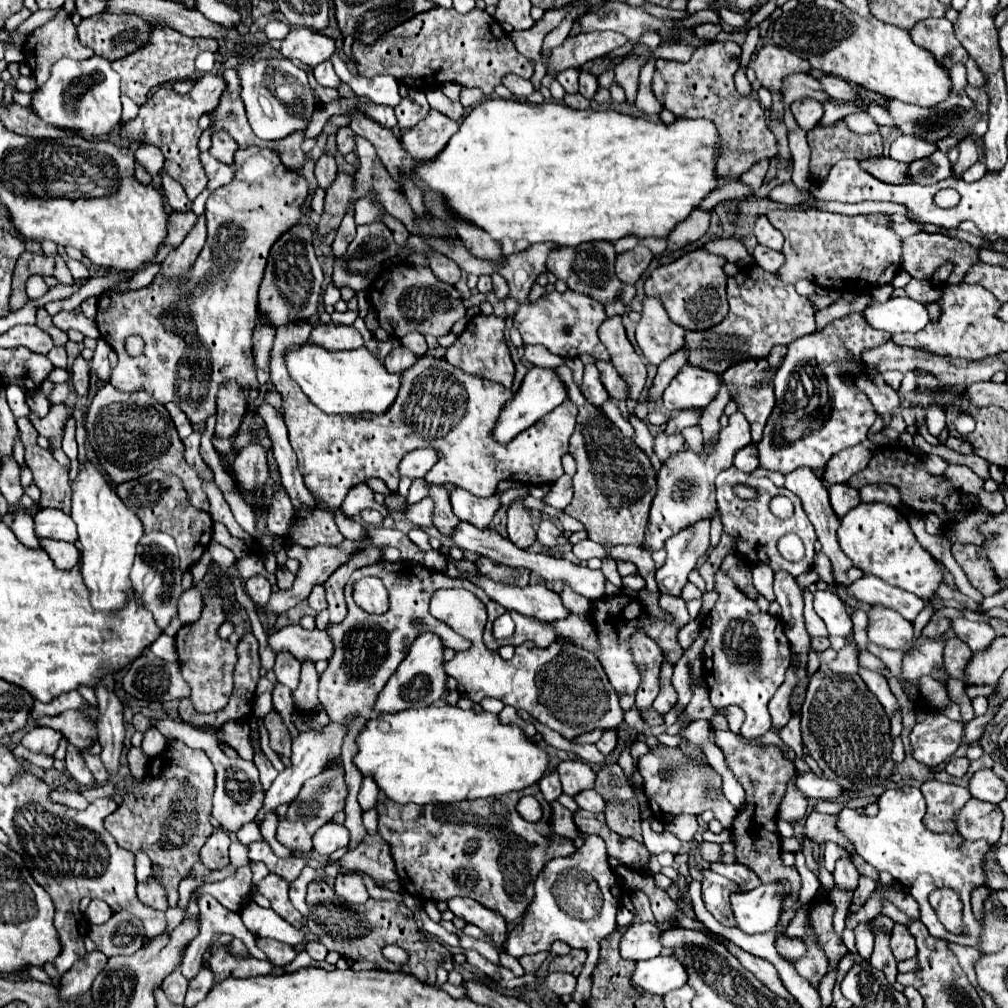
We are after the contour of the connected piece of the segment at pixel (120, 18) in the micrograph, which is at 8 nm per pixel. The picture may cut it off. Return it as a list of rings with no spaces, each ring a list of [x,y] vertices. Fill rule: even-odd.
[[[100,13],[76,27],[78,39],[84,47],[90,47],[94,55],[116,61],[148,43],[152,25],[144,25],[140,17],[134,15],[114,15]]]

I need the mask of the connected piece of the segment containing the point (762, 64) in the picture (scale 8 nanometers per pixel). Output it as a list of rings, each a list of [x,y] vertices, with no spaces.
[[[764,45],[756,51],[752,59],[752,69],[756,71],[758,81],[770,91],[778,91],[782,79],[790,73],[808,73],[810,65],[806,59],[796,57],[792,51],[778,45]]]

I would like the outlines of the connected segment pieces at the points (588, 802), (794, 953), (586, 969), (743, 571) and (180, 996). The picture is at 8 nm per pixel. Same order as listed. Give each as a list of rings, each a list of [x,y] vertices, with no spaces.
[[[588,789],[588,791],[582,791],[578,793],[576,797],[576,803],[580,805],[580,809],[586,809],[586,811],[592,811],[592,813],[602,813],[604,807],[606,807],[606,801],[600,793],[596,793],[594,789]]]
[[[780,935],[776,939],[776,949],[778,953],[786,959],[786,961],[792,961],[792,959],[798,959],[806,953],[806,945],[800,941],[800,939],[788,939],[784,935]]]
[[[586,835],[584,845],[572,857],[566,857],[560,869],[556,869],[556,859],[552,859],[546,863],[546,869],[540,871],[534,881],[534,899],[522,921],[506,939],[504,951],[518,959],[522,955],[550,951],[554,941],[566,941],[570,947],[588,949],[590,962],[585,962],[571,995],[573,1001],[584,1006],[591,995],[592,971],[598,961],[600,941],[616,929],[616,911],[622,895],[624,883],[608,865],[606,843],[598,835]]]
[[[728,555],[724,557],[724,563],[722,563],[722,571],[734,581],[734,585],[750,599],[756,599],[758,593],[752,585],[752,571],[748,565],[742,565],[736,561],[736,555]]]
[[[178,967],[172,975],[168,975],[168,977],[164,979],[162,989],[164,989],[164,993],[166,993],[166,997],[168,997],[170,1001],[174,1001],[174,1003],[184,1003],[184,995],[186,995],[186,989],[188,989],[188,981],[182,977],[180,967]]]

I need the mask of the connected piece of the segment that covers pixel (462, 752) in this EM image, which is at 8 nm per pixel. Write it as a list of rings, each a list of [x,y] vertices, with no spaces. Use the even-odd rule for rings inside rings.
[[[444,705],[444,707],[422,707],[422,709],[410,709],[410,711],[400,711],[400,713],[394,713],[394,715],[376,715],[368,721],[366,729],[360,733],[358,737],[358,755],[354,757],[354,763],[358,765],[358,769],[362,771],[362,775],[372,775],[374,781],[380,785],[380,789],[386,793],[386,797],[390,797],[392,801],[398,801],[402,805],[406,803],[416,803],[416,805],[426,805],[426,803],[454,803],[454,801],[464,801],[464,799],[478,799],[478,797],[492,797],[492,795],[504,795],[504,793],[510,793],[510,791],[522,791],[530,785],[536,785],[544,775],[546,775],[546,769],[548,769],[548,763],[550,763],[550,755],[540,749],[534,741],[530,741],[524,733],[524,729],[520,725],[514,725],[514,723],[502,723],[498,719],[498,715],[494,713],[476,713],[474,709],[460,709],[460,707],[450,707],[450,705]]]

